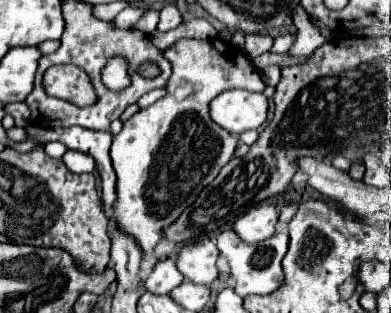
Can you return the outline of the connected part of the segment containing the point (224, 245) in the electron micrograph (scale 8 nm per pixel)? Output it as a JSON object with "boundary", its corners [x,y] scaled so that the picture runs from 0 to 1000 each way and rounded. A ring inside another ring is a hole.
{"boundary":[[[583,732],[583,738],[568,738],[558,751],[558,796],[568,808],[568,821],[578,821],[583,847],[588,847],[588,872],[604,898],[598,911],[598,930],[619,949],[629,942],[675,942],[675,936],[696,936],[701,923],[716,917],[721,904],[721,821],[737,796],[737,751],[731,744],[706,744],[696,751],[691,764],[675,764],[675,776],[624,776],[619,764],[609,764],[604,738]],[[650,808],[670,808],[670,834],[660,840],[645,840],[645,815]]]}

